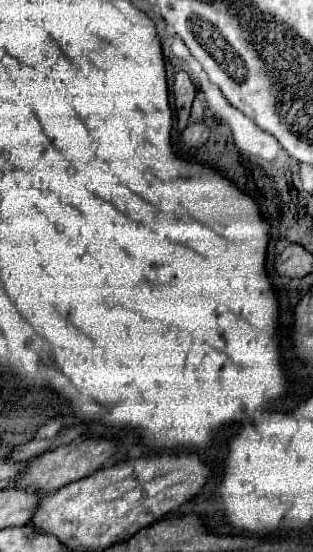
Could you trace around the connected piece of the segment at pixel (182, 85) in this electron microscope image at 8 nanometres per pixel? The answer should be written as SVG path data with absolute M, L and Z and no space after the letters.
M179 72L173 82L173 96L175 96L175 108L177 116L189 116L191 102L195 98L195 86L187 72Z

